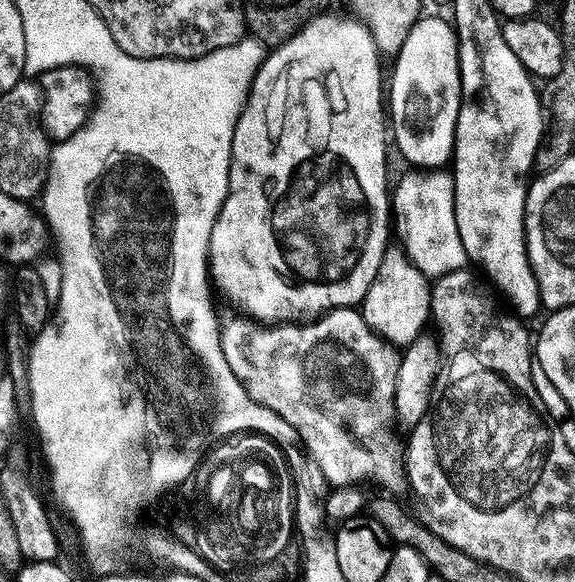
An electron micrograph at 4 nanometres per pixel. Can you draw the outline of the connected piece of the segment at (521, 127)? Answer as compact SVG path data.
M496 56L496 60L487 59L487 67L488 76L483 80L483 87L480 89L478 93L478 99L476 100L479 107L472 108L472 112L464 112L464 120L457 120L454 149L454 163L456 162L456 168L454 167L454 179L456 181L456 218L454 221L454 227L456 227L458 231L460 231L460 244L462 247L464 247L465 254L468 255L470 259L477 260L477 262L480 263L482 267L484 267L485 274L488 275L489 278L492 279L498 287L500 287L501 294L504 295L505 298L508 299L514 307L516 307L512 307L515 310L515 313L519 317L527 318L526 316L532 316L535 314L536 311L541 311L542 305L540 302L540 291L538 290L538 286L536 285L536 276L532 273L532 267L530 266L530 262L528 261L528 243L524 241L524 197L526 195L526 181L529 179L528 171L530 173L533 171L534 165L536 163L536 151L538 150L538 146L540 145L540 137L543 136L546 131L546 116L545 113L542 111L542 104L540 108L540 97L542 97L541 93L536 90L533 84L533 77L530 75L527 69L524 68L523 62L521 62L520 60L512 60L512 56Z

